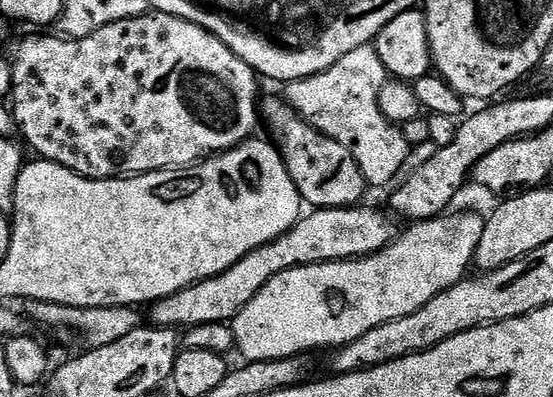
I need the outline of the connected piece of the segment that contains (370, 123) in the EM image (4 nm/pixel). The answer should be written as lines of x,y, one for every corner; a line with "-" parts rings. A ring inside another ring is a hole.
368,44
353,48
349,56
341,56
341,60
337,60
337,64
325,72
288,82
285,86
286,101
310,126
337,140
337,144
345,144
345,148
353,152
363,178
371,188
390,187
404,173
403,165
406,164
407,157
413,154
413,148
402,129
392,126
381,110
379,97
388,77
381,56
375,51
374,45

